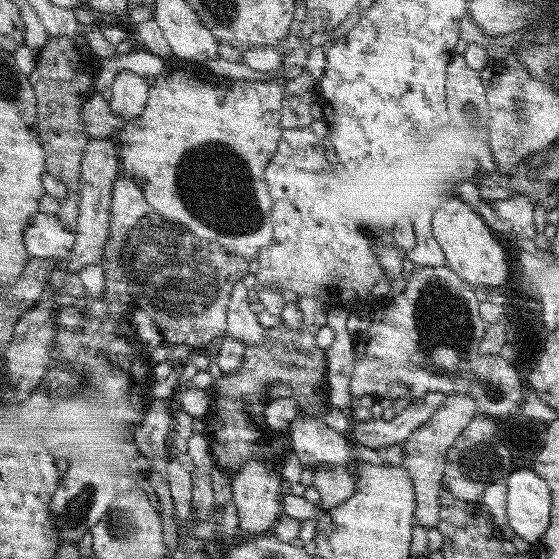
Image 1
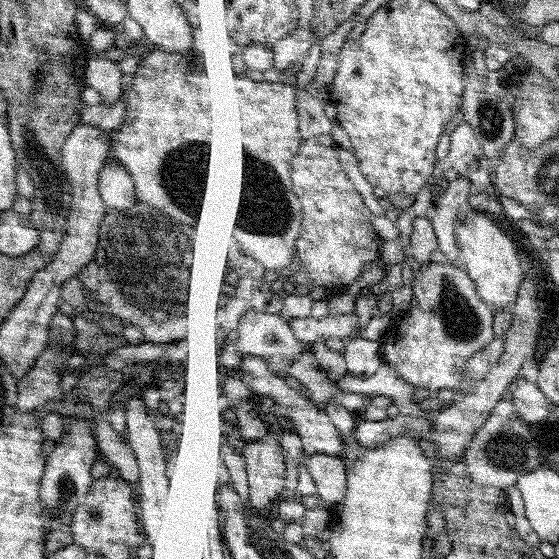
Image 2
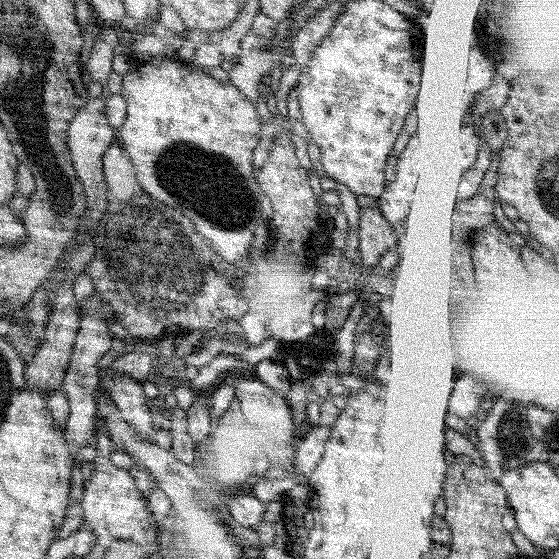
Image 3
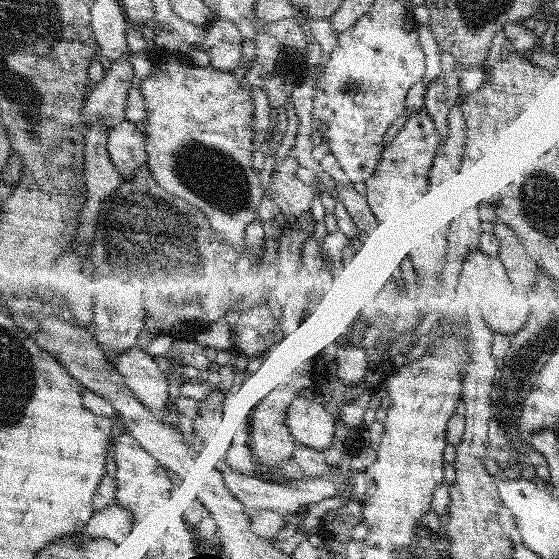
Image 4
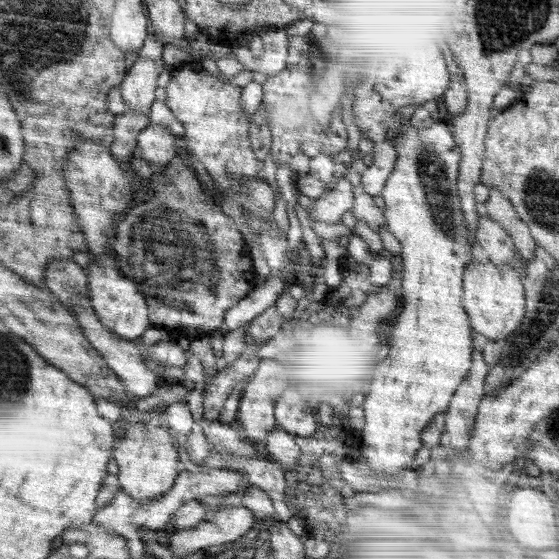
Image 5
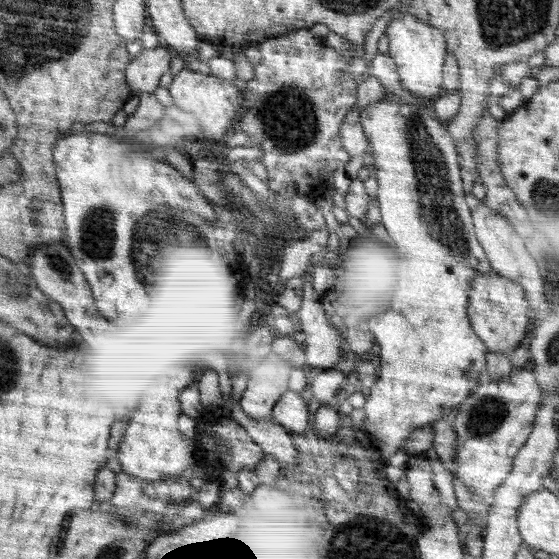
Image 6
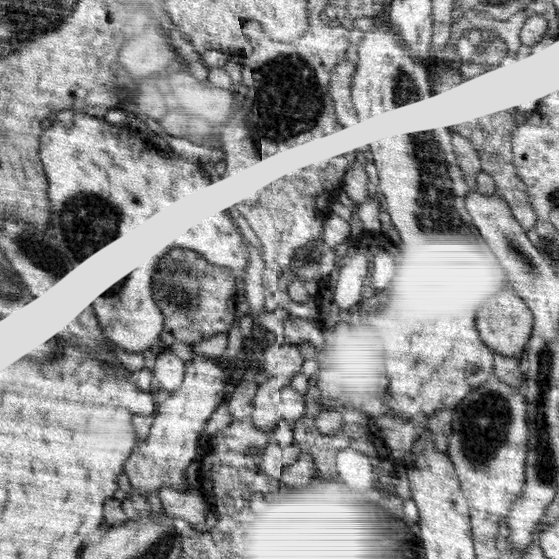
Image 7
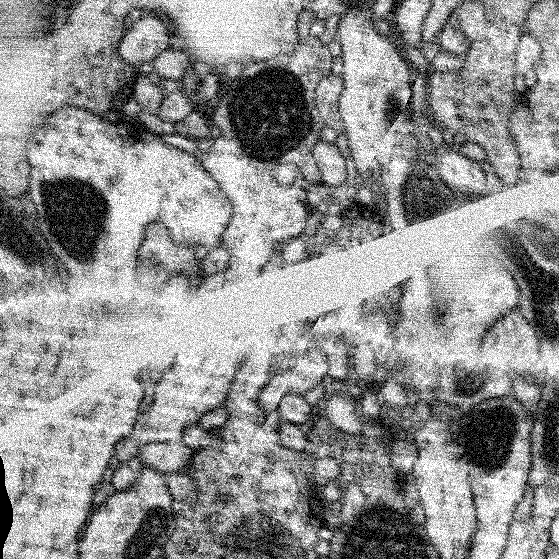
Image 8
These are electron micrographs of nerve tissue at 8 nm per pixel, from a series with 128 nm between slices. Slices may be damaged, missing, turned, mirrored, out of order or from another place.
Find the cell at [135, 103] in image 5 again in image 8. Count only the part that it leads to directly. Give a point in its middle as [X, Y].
[143, 43]

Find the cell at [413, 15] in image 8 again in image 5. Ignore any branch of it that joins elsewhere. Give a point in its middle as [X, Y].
[405, 66]

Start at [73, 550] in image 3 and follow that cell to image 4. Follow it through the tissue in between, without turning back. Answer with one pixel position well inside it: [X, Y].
[115, 524]

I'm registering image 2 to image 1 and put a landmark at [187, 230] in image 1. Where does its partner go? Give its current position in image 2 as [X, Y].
[172, 230]

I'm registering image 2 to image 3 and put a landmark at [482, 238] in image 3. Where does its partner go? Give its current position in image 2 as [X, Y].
[479, 235]

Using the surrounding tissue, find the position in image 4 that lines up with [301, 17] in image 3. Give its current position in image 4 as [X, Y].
[320, 18]

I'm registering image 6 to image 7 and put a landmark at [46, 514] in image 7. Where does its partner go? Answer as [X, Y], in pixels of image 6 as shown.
[33, 477]

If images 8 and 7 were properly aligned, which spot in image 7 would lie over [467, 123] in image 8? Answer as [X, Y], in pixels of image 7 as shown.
[481, 148]

